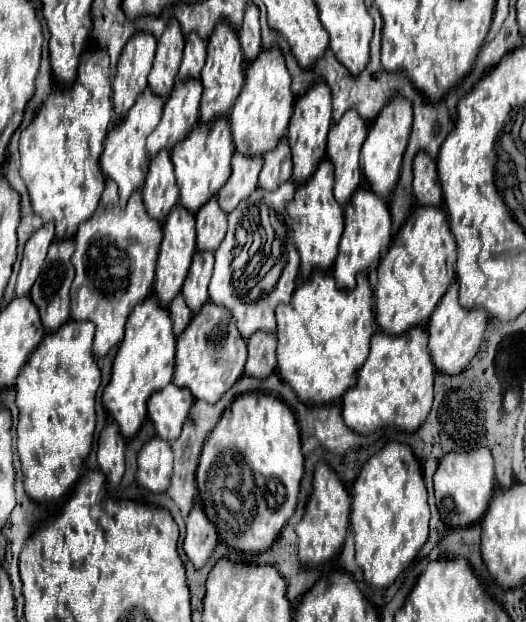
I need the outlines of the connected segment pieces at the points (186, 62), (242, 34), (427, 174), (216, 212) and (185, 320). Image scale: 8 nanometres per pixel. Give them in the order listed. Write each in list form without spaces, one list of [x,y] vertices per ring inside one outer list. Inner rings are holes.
[[[193,31],[187,35],[185,41],[185,53],[183,53],[183,63],[179,69],[179,79],[183,77],[199,77],[203,65],[205,65],[205,41]]]
[[[249,3],[247,11],[245,11],[245,21],[241,25],[241,29],[237,31],[239,35],[239,43],[241,49],[245,53],[245,61],[251,63],[259,53],[261,53],[261,31],[259,31],[259,9],[257,5]]]
[[[419,151],[413,161],[413,191],[419,205],[441,205],[443,191],[437,177],[437,163],[425,151]]]
[[[217,197],[207,201],[199,209],[197,217],[197,251],[215,251],[219,249],[227,233],[227,213],[219,207]]]
[[[177,295],[173,299],[173,303],[169,305],[169,315],[171,315],[171,321],[173,321],[173,333],[175,333],[175,337],[179,337],[185,331],[185,327],[189,325],[189,321],[191,321],[191,311],[185,305],[181,295]]]

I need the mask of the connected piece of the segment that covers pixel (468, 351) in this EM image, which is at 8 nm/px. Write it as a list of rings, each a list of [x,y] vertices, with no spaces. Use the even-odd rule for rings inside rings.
[[[451,283],[445,297],[439,301],[439,305],[435,307],[427,333],[429,333],[429,353],[431,359],[437,367],[437,371],[445,373],[445,375],[459,375],[463,373],[463,369],[467,369],[467,365],[471,363],[471,359],[477,355],[485,327],[487,327],[487,313],[483,313],[483,309],[463,309],[459,305],[459,285]]]

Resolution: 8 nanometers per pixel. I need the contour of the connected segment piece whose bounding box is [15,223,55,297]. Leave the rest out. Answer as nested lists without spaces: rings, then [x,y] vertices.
[[[45,223],[37,233],[33,233],[33,237],[27,241],[25,249],[23,249],[23,259],[21,259],[21,269],[17,275],[17,283],[15,283],[15,293],[17,297],[29,295],[35,279],[39,277],[41,269],[43,269],[43,261],[47,257],[47,249],[51,245],[51,241],[55,239],[55,225]]]

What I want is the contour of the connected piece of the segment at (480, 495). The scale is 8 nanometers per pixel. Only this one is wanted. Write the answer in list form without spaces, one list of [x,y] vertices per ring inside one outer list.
[[[481,447],[469,453],[447,453],[447,457],[439,461],[433,483],[435,483],[435,501],[445,525],[469,527],[477,523],[487,511],[487,505],[495,491],[495,469],[489,447]]]

